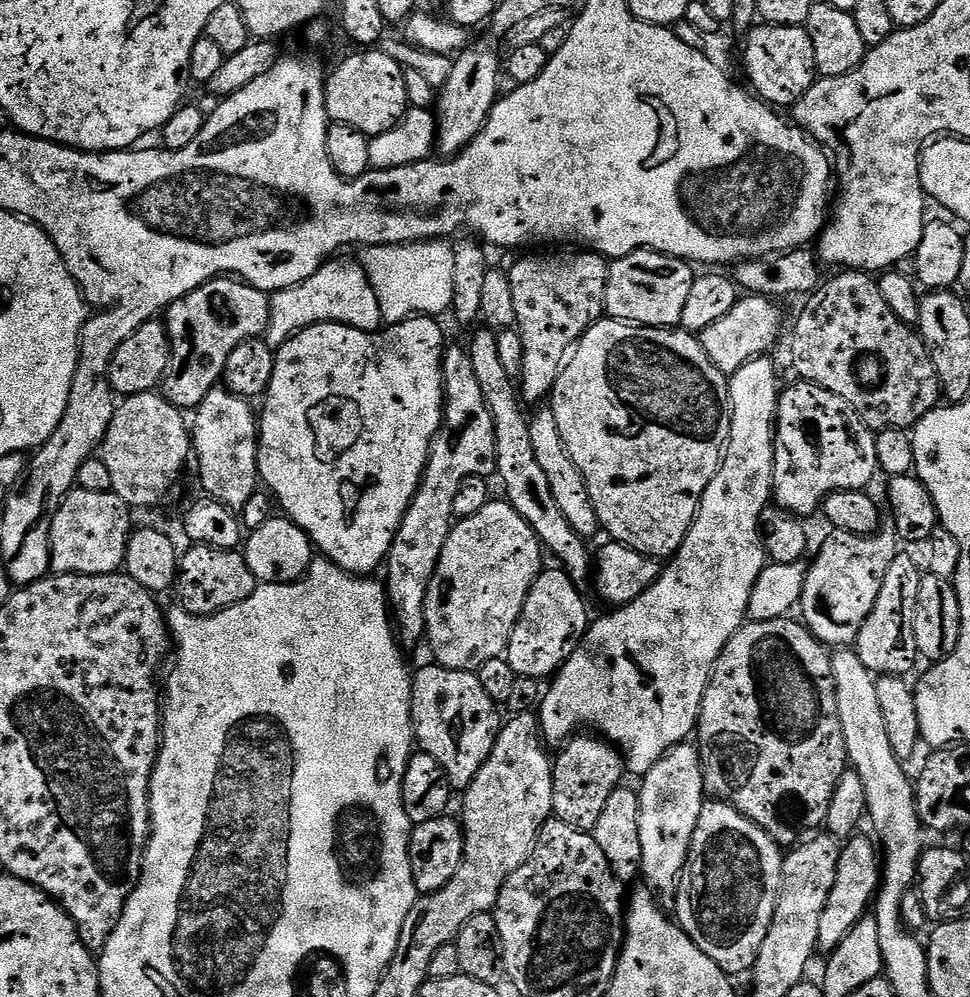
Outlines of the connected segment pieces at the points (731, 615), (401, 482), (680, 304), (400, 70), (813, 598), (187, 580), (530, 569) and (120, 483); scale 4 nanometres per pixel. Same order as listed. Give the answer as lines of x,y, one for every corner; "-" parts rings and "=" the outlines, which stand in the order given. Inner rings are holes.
768,358
752,360
746,366
742,366
728,381
728,396
732,399
732,437
728,439
728,447
724,454
724,459
720,468
714,474
710,486
700,499
700,509
696,515
695,522
690,526
682,546
676,551
676,555
667,561
666,567
661,571
659,579
650,590
646,590
638,598
634,598
632,604
625,604
617,607
609,616
604,616
601,620
593,619
588,626
588,632
584,636
584,641
570,654
570,658
561,666
559,672
551,677
549,686
543,693
538,709
538,732
549,745
563,745
573,739
581,730
591,730
607,740
617,752
624,758
627,771
636,775
636,778
644,777
653,766
664,757
665,754
678,744
683,744
689,739
688,736
697,731
700,718
700,707
702,698
706,694
708,679
712,676
712,668
718,662
726,642
739,628
743,628
750,606
750,596
754,590
754,584
766,567
766,553
764,551
764,537
762,535
762,525
760,519
762,514
773,499
772,483
774,482
774,458
776,457
776,406
780,403
780,393
782,384
776,381
776,368
768,361
=
417,315
417,316
413,316
413,317
412,317
412,318
411,318
411,319
409,319
409,320
404,320
404,321
402,321
402,322
401,322
401,323
400,323
400,324
393,324
393,325
391,325
391,326
388,326
388,327
385,327
385,328
384,328
384,329
383,329
383,330
379,330
379,331
375,331
375,332
363,332
363,331
362,331
362,330
358,330
358,329
354,329
354,328
351,328
351,327
350,327
350,326
348,326
348,325
344,325
344,324
334,324
334,323
327,323
327,324
316,324
316,325
310,325
310,327
308,327
308,328
306,328
306,329
303,329
303,330
302,330
302,331
300,331
300,332
299,332
299,333
297,333
297,334
296,334
296,335
294,335
294,336
292,336
292,337
291,337
291,338
289,338
289,340
288,340
288,341
287,341
287,342
285,342
285,344
284,344
284,345
282,345
282,346
281,346
281,347
280,347
280,348
277,348
277,349
275,349
275,354
276,354
276,365
275,365
275,366
274,366
274,378
273,378
273,379
272,379
272,381
271,381
271,382
270,382
270,386
269,386
269,387
268,387
268,391
267,391
267,393
266,393
266,399
265,399
265,400
264,400
264,401
263,401
263,403
264,403
264,402
265,402
265,404
264,404
264,412
263,412
263,408
262,408
262,415
261,415
261,416
260,416
260,417
259,417
259,420
258,420
258,427
259,427
259,430
260,430
260,479
261,479
261,481
263,481
263,483
264,483
264,484
265,484
265,485
266,485
266,484
267,484
267,483
268,483
268,485
266,485
266,488
267,488
267,491
268,491
268,492
269,492
269,493
271,493
271,495
272,495
272,496
273,496
273,497
274,497
274,500
275,500
275,503
276,503
276,504
277,504
277,505
279,505
279,507
280,507
280,504
281,504
281,506
282,506
282,507
284,507
284,508
285,508
285,510
286,510
286,511
288,511
288,512
285,512
285,513
286,513
286,516
287,516
287,519
290,519
290,520
293,520
293,521
294,521
294,523
296,523
296,525
297,525
297,526
299,526
299,528
301,528
301,529
302,529
302,531
304,531
304,532
307,532
307,533
308,533
308,536
309,536
309,537
310,537
310,539
311,539
311,540
312,540
312,542
313,542
313,545
314,545
314,548
315,548
315,551
316,551
316,552
317,552
317,553
319,553
319,555
320,555
320,556
321,556
321,557
323,557
323,559
326,559
326,560
329,560
329,561
330,561
330,562
334,562
334,563
335,563
335,564
337,564
337,566
338,566
338,567
339,567
339,568
341,568
341,569
342,569
342,570
346,570
346,571
347,571
347,572
350,572
350,573
352,573
352,575
353,575
353,576
364,576
364,575
365,575
365,574
372,574
372,573
375,573
375,572
372,572
372,571
374,571
374,570
375,570
375,568
376,568
376,567
378,567
378,566
379,566
379,564
380,564
380,567
381,567
381,565
383,565
383,564
384,564
384,563
385,563
385,560
386,560
386,557
387,557
387,555
388,555
388,552
389,552
389,550
390,550
390,549
391,549
391,548
392,548
392,543
393,543
393,542
394,542
394,538
395,538
395,537
396,537
396,531
397,531
397,530
398,530
398,529
400,529
400,523
402,523
402,522
403,522
403,521
404,521
404,516
405,516
405,515
406,515
406,514
407,514
407,513
408,513
408,507
410,507
410,506
411,506
411,505
412,505
412,500
413,500
413,498
414,498
414,497
415,497
415,496
416,496
416,492
417,492
417,491
418,491
418,490
419,490
419,489
420,489
420,482
421,482
421,480
423,480
423,478
424,478
424,468
425,468
425,467
427,467
427,465
428,465
428,458
429,458
429,456
431,456
431,454
432,454
432,446
433,446
433,444
435,444
435,443
436,443
436,437
437,437
437,436
439,436
439,435
440,435
440,429
441,429
441,427
442,427
442,425
443,425
443,423
444,423
444,401
445,401
445,398
444,398
444,353
445,353
445,351
446,351
446,343
445,343
445,344
444,344
444,332
443,332
443,330
442,330
442,329
440,329
440,324
439,324
439,322
440,322
440,320
439,320
439,319
436,319
436,318
433,318
433,317
432,317
432,316
431,316
431,315
=
641,250
613,259
608,269
608,285
604,295
605,313
609,317
646,328
679,325
686,298
696,277
697,273
689,261
667,256
664,252
=
356,50
327,77
324,105
334,124
354,126
369,138
386,134
403,120
409,110
405,68
379,50
=
881,530
875,536
837,531
831,535
832,540
821,546
816,561
807,565
808,578
798,612
804,615
803,623
821,644
844,650
855,645
866,618
870,618
870,610
874,610
874,602
878,602
886,570
890,570
890,562
898,555
898,537
892,530
=
198,544
189,549
188,553
180,556
180,571
174,585
174,592
180,595
179,607
183,608
185,612
195,616
213,616
215,612
221,612
230,606
246,602
256,593
258,581
250,570
243,551
218,550
205,544
=
499,498
489,499
486,506
482,506
482,510
478,510
478,514
474,514
474,518
466,518
465,520
456,520
452,525
452,532
446,538
446,546
442,546
442,558
438,558
438,566
434,570
434,578
428,587
426,594
426,644
432,647
431,659
450,670
458,670
459,672
476,672
486,662
501,659
508,651
508,643
510,642
510,634
514,630
514,626
518,622
518,618
524,609
524,603
528,597
529,590
534,586
536,579
539,578
542,569
545,567
546,552
542,547
540,539
534,534
534,530
526,522
526,518
522,518
522,514
518,514
518,510
514,510
507,499
=
155,391
127,397
117,407
104,435
102,459
110,470
111,491
133,509
162,503
179,482
184,467
190,464
194,449
190,424
184,421
184,416
167,396

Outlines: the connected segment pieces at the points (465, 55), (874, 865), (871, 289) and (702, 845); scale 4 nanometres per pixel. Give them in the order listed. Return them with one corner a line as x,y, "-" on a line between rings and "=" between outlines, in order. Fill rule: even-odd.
473,47
455,57
453,74
444,88
439,89
434,107
436,117
436,148
439,155
451,158
457,152
463,152
472,140
484,129
492,107
501,95
502,60
492,52
483,52
-
473,51
473,52
472,52
=
856,834
843,845
834,878
834,890
826,898
826,910
822,910
822,923
818,925
818,948
830,954
847,936
862,917
869,915
882,883
882,856
877,845
=
844,270
836,275
840,276
834,277
829,284
828,281
821,283
805,299
808,301
792,328
792,364
800,375
797,377
838,394
838,398
846,398
873,433
879,434
891,428
911,430
942,400
938,370
934,370
932,356
919,331
894,314
877,281
869,273
=
715,798
705,803
684,873
674,893
674,916
684,933
698,946
698,950
714,958
714,962
718,962
720,969
728,973
729,977
736,978
739,972
751,973
756,959
760,957
762,942
766,942
766,934
770,934
776,903
780,901
784,857
781,845
774,843
753,820
747,820
733,804

